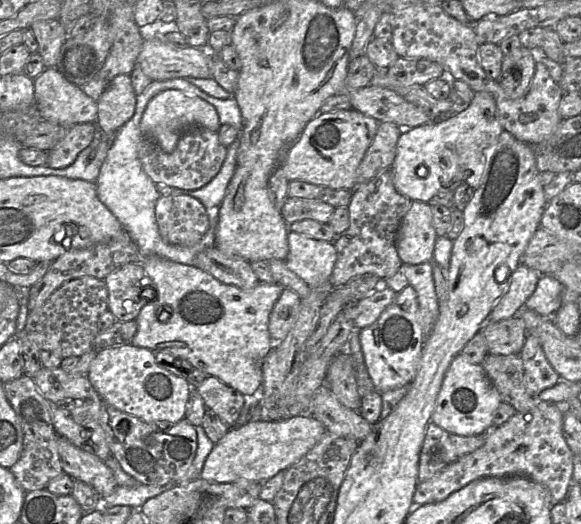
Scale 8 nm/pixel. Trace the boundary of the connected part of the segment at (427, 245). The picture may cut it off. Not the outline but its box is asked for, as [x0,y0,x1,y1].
[396,201,436,265]

